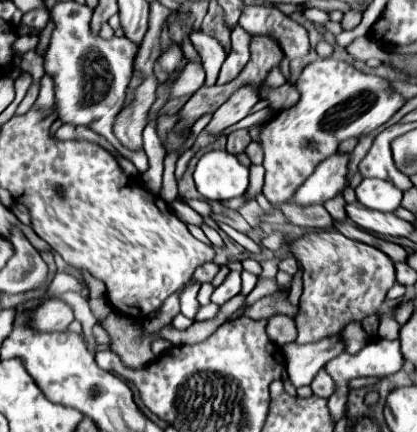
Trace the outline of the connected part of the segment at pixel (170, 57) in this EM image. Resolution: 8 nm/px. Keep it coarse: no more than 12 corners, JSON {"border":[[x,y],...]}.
{"border":[[173,45],[159,57],[159,63],[167,73],[179,67],[181,53],[179,45]]}

